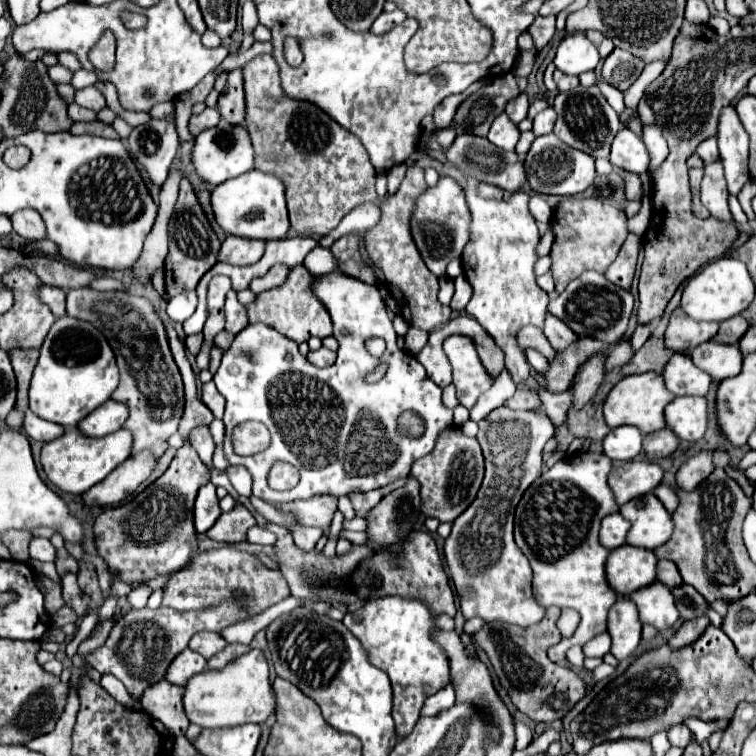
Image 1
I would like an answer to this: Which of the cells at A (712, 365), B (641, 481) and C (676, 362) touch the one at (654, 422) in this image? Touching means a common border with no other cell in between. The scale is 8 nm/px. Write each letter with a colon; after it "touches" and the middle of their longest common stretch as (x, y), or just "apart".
A: apart
B: apart
C: touches (666, 386)

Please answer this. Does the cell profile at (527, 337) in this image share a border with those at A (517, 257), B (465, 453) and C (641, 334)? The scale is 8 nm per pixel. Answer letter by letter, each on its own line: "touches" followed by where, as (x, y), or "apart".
A: touches (518, 331)
B: apart
C: apart

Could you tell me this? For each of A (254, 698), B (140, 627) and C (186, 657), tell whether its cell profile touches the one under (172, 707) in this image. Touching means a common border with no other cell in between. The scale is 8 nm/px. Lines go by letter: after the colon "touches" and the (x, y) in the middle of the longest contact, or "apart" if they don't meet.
A: touches (183, 706)
B: touches (149, 686)
C: touches (172, 683)

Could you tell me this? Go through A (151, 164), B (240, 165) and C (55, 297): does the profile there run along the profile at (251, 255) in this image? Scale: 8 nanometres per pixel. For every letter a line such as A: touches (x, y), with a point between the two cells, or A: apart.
A: apart
B: apart
C: apart

